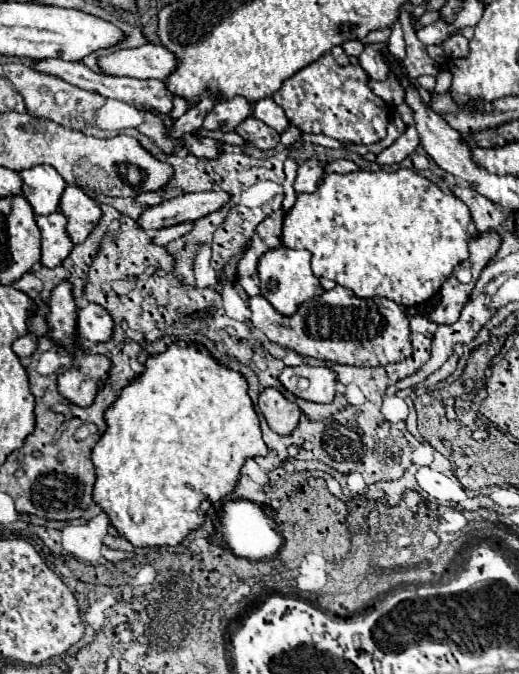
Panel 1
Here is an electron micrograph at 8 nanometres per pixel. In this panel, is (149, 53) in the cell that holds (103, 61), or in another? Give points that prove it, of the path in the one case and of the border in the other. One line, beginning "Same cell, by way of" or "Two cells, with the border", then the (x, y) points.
Same cell, by way of (126, 56)

